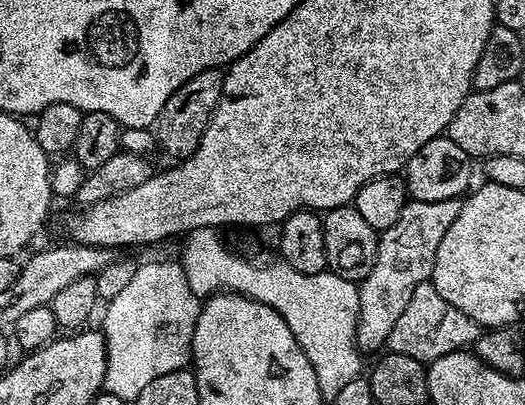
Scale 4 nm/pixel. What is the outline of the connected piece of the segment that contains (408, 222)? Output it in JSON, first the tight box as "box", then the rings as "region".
{"box":[355,199,461,353],"region":[[[411,199],[401,209],[401,217],[389,225],[379,235],[377,261],[373,261],[373,269],[358,284],[359,288],[359,320],[355,330],[355,343],[364,353],[384,350],[393,325],[405,313],[409,301],[413,301],[413,289],[417,285],[428,282],[433,273],[433,265],[437,261],[437,248],[441,246],[441,237],[457,221],[457,213],[461,213],[459,199],[449,201],[417,201]]]}

